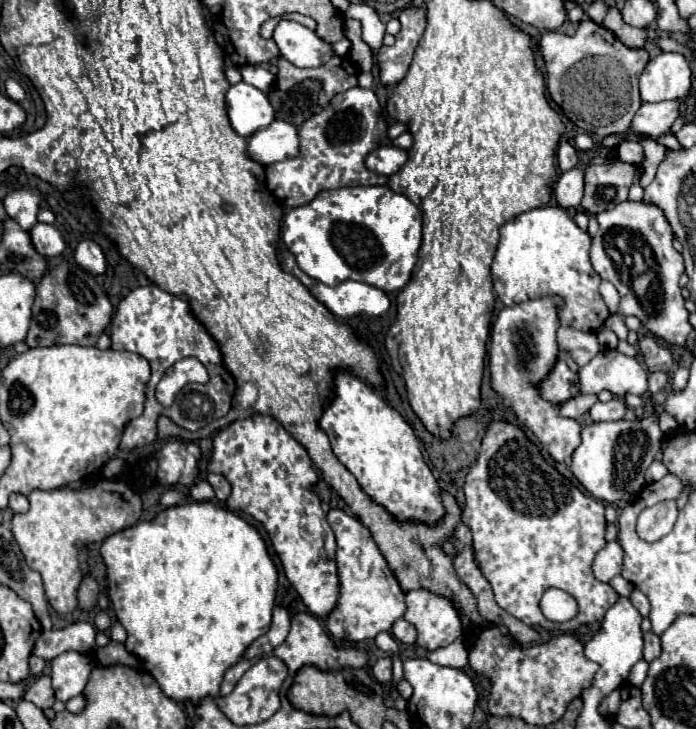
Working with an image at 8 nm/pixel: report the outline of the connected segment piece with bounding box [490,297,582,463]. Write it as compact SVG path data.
M542 297L514 307L504 307L490 333L490 375L492 389L504 399L506 405L514 409L518 419L528 431L532 431L540 443L548 449L556 463L564 463L572 457L574 449L580 445L580 423L574 419L564 419L558 415L558 407L548 403L538 393L538 383L548 375L558 357L556 329L560 327L556 309L560 297Z

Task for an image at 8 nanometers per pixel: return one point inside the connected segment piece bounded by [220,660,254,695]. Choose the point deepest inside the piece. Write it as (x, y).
(233, 675)

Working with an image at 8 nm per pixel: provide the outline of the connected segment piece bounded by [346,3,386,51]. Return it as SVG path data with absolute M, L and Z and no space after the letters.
M364 3L350 5L350 9L346 11L346 17L362 21L362 37L374 51L382 47L382 37L386 33L386 27L372 7L368 7Z

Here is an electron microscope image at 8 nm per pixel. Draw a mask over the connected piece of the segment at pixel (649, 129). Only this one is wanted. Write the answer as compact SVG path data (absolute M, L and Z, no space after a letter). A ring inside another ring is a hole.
M680 99L678 101L658 101L658 103L642 103L632 121L632 131L642 137L658 139L666 135L672 123L680 117Z

